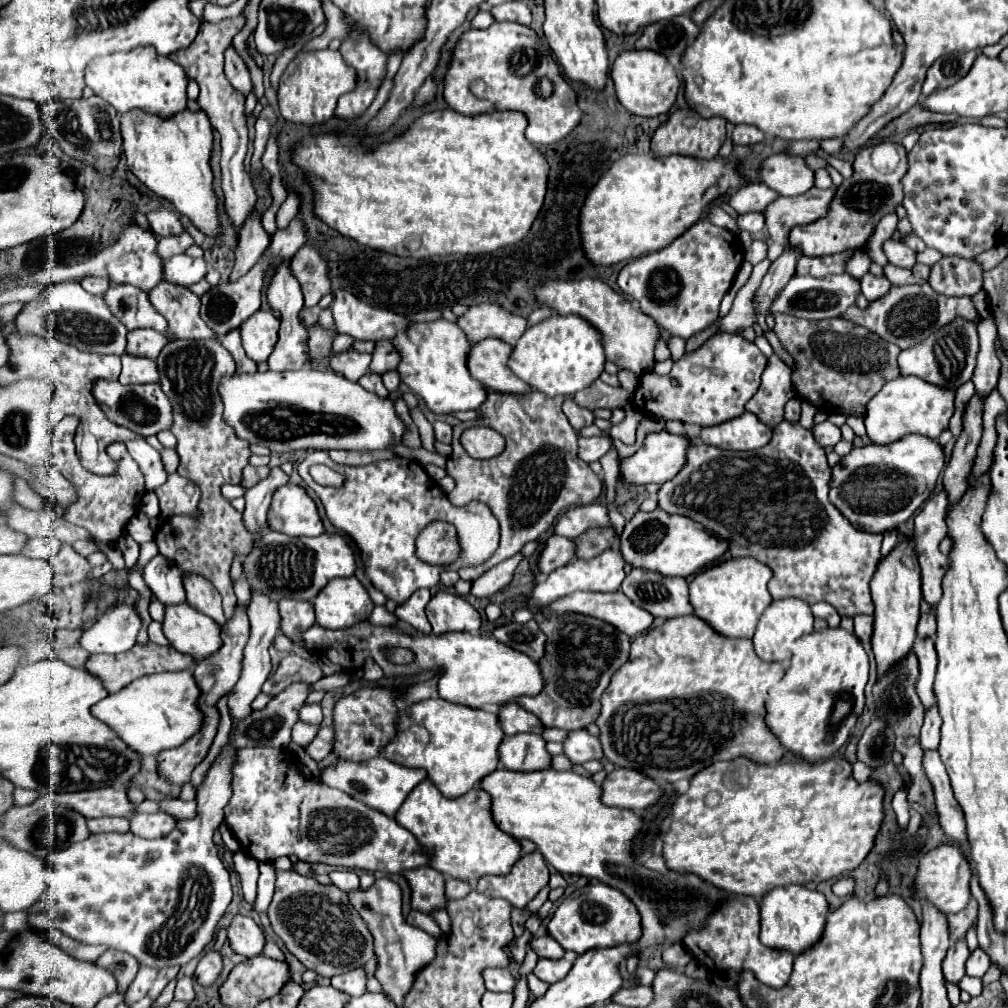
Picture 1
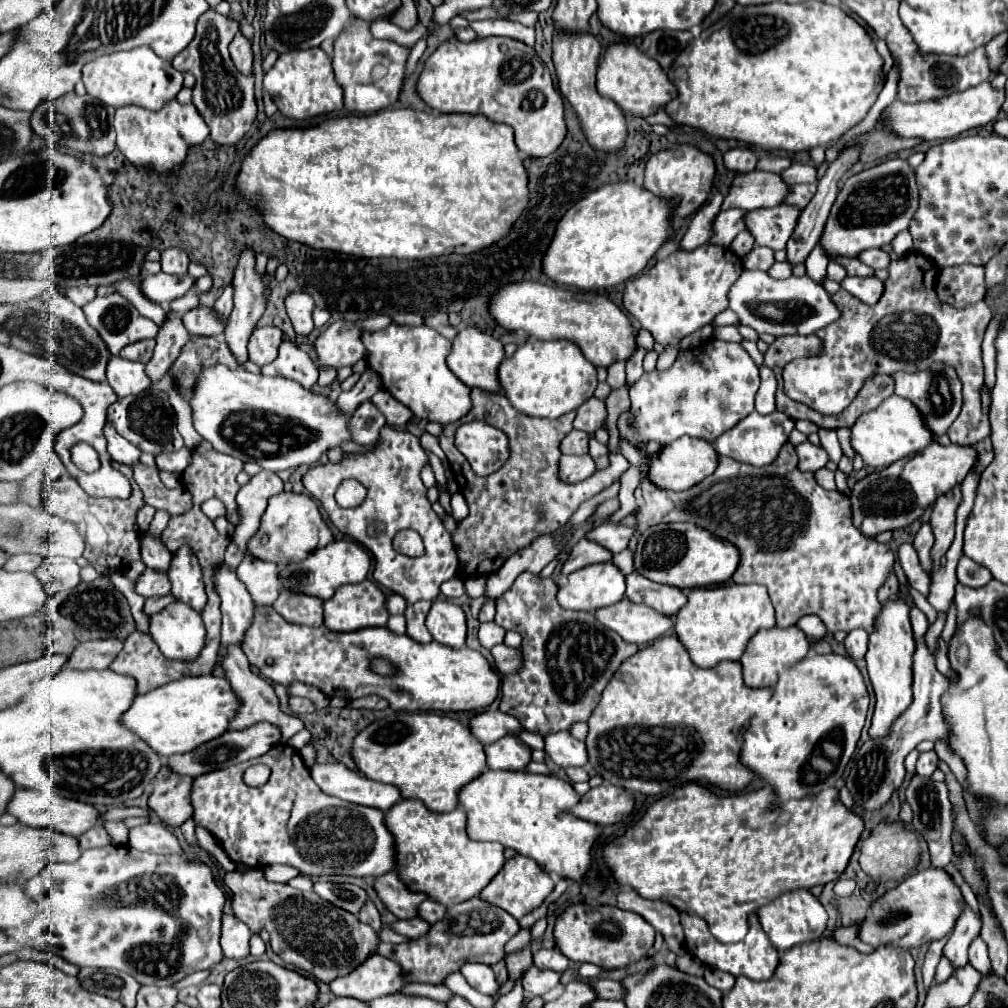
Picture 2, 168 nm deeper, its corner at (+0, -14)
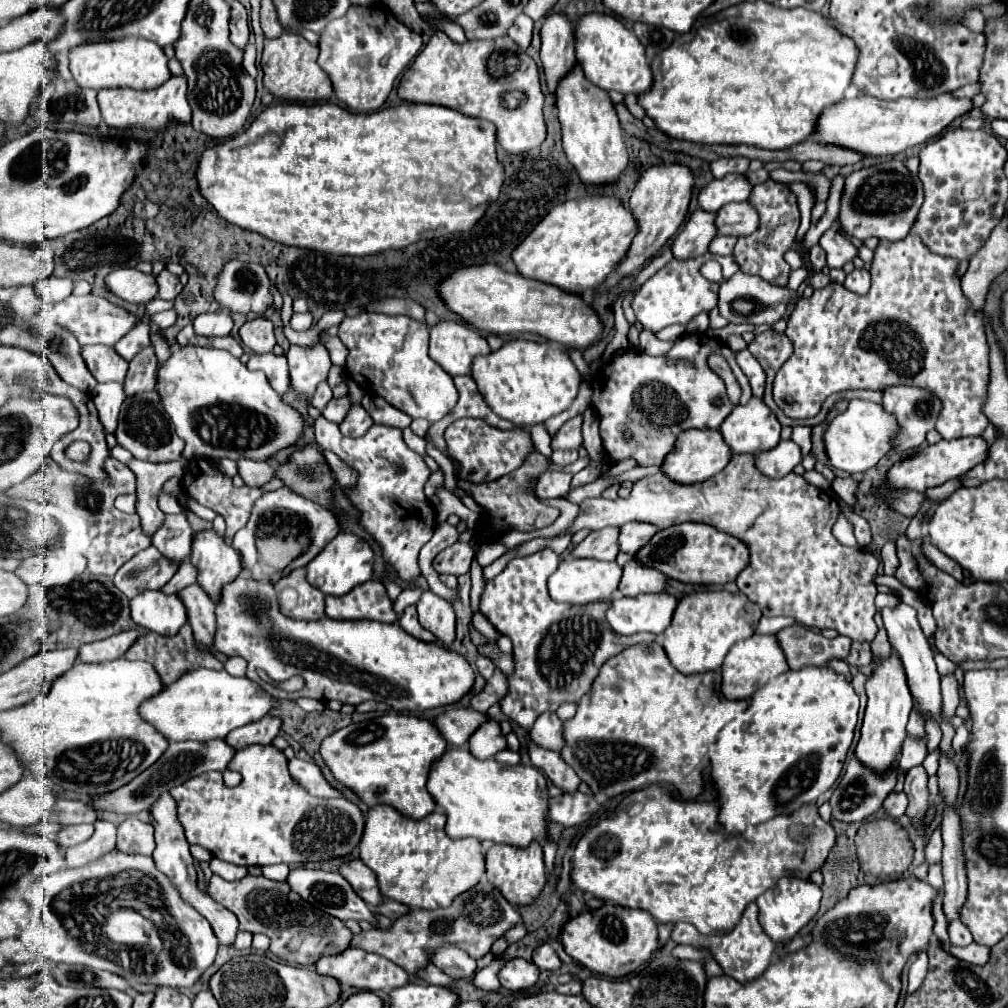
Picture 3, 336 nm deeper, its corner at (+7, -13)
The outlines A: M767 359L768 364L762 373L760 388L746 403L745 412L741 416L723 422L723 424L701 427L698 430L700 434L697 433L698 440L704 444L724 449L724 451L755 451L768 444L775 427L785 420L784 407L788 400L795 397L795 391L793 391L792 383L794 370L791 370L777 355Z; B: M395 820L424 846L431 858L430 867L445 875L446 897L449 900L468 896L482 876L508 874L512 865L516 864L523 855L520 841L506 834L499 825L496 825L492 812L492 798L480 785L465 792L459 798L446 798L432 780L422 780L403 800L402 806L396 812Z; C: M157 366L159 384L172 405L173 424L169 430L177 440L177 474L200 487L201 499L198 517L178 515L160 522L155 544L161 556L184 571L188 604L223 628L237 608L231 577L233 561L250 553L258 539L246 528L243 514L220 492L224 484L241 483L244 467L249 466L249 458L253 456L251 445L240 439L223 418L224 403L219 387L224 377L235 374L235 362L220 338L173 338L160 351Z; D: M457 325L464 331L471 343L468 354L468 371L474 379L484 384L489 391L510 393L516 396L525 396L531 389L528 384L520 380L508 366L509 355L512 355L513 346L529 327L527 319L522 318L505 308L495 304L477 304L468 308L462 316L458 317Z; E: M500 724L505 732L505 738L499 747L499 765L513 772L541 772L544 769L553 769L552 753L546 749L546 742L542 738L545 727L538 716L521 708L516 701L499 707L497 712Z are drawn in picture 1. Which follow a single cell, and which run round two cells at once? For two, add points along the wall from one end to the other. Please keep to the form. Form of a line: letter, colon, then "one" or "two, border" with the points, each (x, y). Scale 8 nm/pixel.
A: two, border (745, 411), (747, 410), (754, 414), (773, 430)
B: two, border (445, 875), (449, 874), (453, 878), (474, 884)
C: two, border (184, 574), (196, 572), (205, 577), (220, 595), (222, 610), (229, 616)
D: two, border (471, 344), (493, 337), (504, 340), (512, 347)
E: two, border (541, 735), (523, 732), (505, 736)

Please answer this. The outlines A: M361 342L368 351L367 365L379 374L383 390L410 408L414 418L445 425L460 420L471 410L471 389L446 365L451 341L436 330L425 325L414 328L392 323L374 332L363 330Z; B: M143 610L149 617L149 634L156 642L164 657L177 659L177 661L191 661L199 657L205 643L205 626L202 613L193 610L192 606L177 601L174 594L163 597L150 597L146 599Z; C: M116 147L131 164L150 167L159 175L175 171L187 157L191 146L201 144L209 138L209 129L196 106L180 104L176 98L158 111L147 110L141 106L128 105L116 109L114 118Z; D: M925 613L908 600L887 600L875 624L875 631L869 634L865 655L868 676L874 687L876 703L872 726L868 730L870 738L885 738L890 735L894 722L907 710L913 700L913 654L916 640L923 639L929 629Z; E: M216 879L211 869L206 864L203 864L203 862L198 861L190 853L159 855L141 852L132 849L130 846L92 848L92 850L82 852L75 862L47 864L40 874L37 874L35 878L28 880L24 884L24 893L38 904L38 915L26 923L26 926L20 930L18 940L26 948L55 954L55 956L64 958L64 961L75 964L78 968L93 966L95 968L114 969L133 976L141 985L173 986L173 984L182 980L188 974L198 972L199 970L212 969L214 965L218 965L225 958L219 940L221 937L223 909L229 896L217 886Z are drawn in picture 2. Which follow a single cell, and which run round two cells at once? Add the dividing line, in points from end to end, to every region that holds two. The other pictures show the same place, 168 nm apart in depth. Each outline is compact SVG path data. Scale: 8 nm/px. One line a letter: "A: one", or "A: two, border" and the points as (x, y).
A: one
B: two, border (176, 601), (168, 603), (149, 617)
C: one
D: two, border (910, 604), (908, 616), (913, 636), (916, 639)
E: one

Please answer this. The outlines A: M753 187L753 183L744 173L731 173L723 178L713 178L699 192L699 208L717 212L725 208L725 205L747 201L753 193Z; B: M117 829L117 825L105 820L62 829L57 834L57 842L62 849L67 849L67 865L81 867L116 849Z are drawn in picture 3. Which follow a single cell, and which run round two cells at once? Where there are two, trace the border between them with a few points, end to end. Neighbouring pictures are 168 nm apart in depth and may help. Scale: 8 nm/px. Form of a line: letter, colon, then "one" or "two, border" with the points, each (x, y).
A: one
B: two, border (94, 824), (89, 838), (67, 849)

